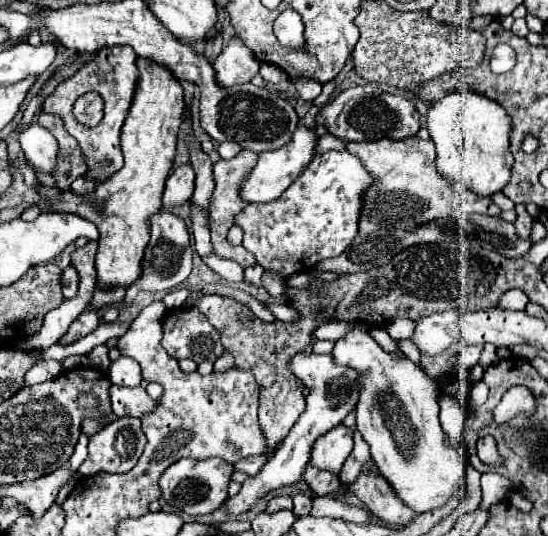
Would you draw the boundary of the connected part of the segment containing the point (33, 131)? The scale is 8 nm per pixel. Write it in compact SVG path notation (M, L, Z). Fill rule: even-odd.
M32 123L18 133L18 141L20 141L20 147L22 147L26 159L38 171L52 173L52 169L56 165L58 145L56 145L56 139L52 137L52 133L48 133L48 129L40 127L38 123Z

